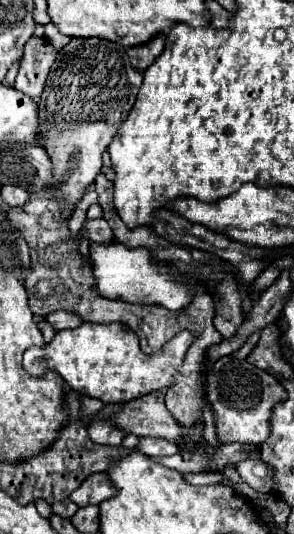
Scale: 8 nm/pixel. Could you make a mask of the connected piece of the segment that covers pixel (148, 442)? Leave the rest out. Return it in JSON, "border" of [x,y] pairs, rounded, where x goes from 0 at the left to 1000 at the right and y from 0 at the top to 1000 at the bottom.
{"border":[[[483,818],[469,830],[469,841],[497,852],[517,856],[558,856],[558,852],[592,852],[612,837],[599,830],[558,826],[558,822],[524,822],[524,818]]]}

